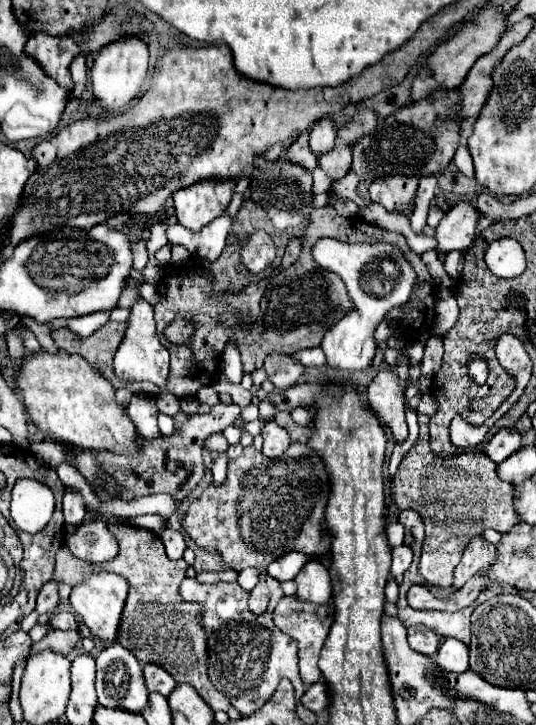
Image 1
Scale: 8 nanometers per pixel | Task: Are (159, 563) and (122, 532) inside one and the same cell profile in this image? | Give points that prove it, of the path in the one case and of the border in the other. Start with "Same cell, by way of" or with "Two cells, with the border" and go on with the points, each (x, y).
Same cell, by way of (141, 541)

